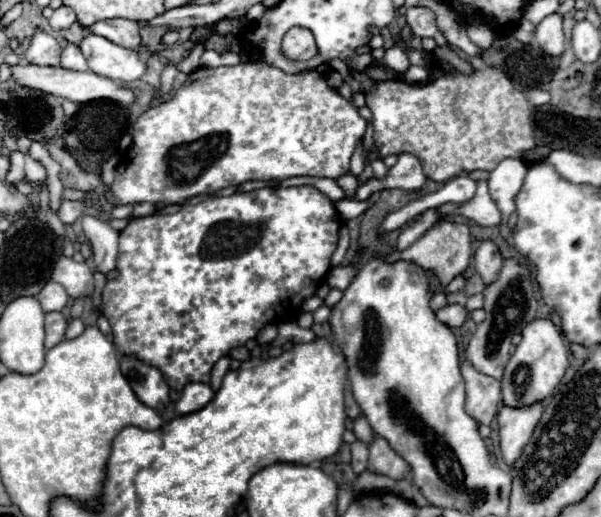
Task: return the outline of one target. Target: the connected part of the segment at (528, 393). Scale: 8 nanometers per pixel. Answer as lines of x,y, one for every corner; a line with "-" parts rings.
537,318
529,322
529,326
525,326
523,330
523,340
517,344
501,380
503,404
509,408
525,408
549,398
569,366
567,356
569,348
565,346
561,332
555,328
551,320

